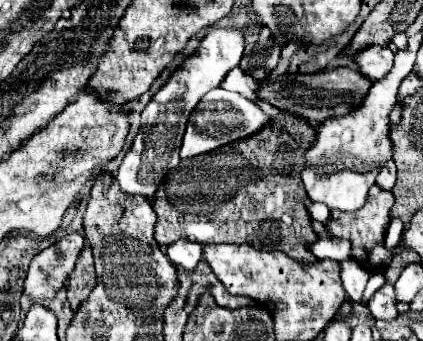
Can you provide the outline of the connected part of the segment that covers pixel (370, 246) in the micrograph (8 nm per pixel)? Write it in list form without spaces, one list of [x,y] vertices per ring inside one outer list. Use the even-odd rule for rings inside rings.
[[[374,185],[368,193],[368,201],[362,209],[358,211],[332,211],[332,221],[328,223],[328,231],[334,237],[344,237],[348,241],[352,241],[352,259],[356,259],[362,267],[370,269],[372,267],[380,267],[380,265],[388,265],[392,255],[398,251],[398,247],[394,247],[392,251],[384,249],[384,233],[390,221],[390,209],[394,205],[394,195],[392,191],[384,191],[378,185]],[[366,251],[366,257],[364,257]]]

